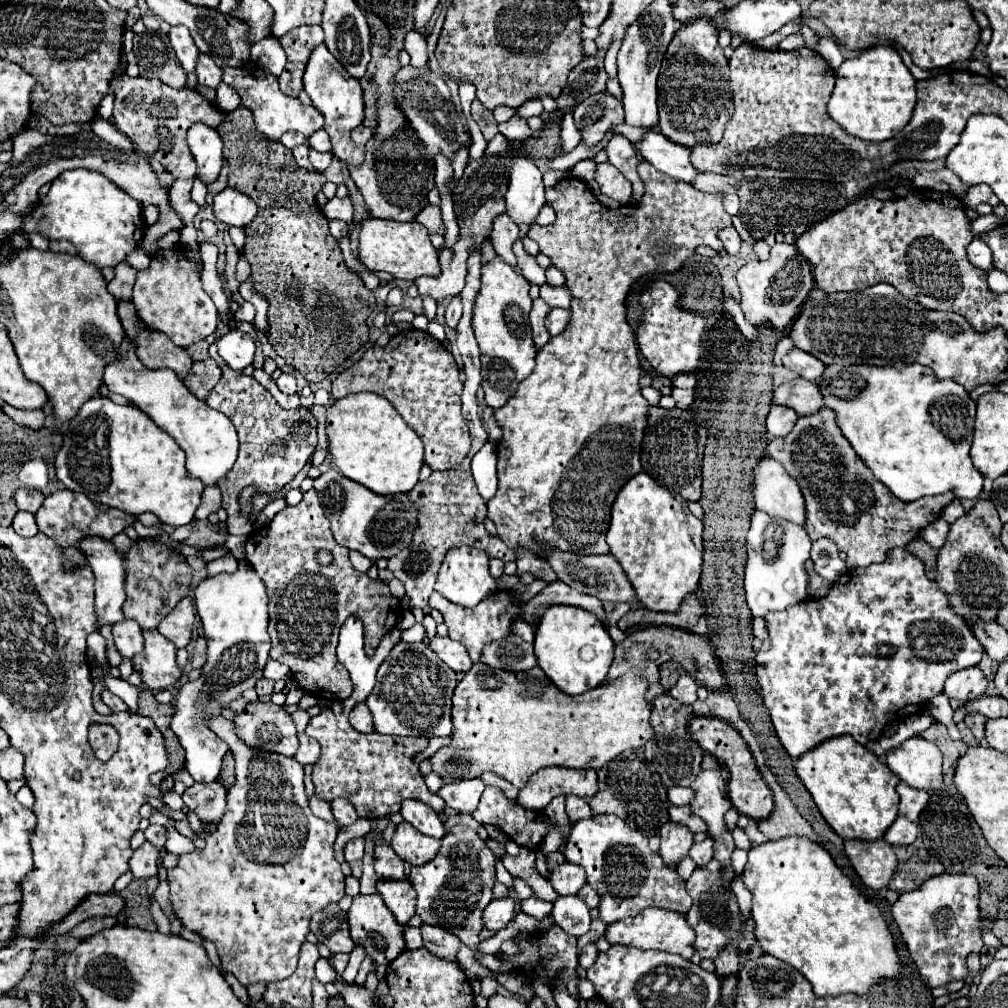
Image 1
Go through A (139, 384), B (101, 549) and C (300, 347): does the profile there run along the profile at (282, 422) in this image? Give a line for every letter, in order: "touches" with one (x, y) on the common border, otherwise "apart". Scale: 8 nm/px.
A: touches (235, 430)
B: apart
C: apart

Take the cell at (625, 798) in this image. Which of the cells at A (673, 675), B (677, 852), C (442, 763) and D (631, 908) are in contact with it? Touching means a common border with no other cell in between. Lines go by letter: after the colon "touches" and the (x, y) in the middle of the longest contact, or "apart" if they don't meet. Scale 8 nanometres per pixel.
A: apart
B: touches (661, 825)
C: touches (619, 755)
D: touches (625, 822)

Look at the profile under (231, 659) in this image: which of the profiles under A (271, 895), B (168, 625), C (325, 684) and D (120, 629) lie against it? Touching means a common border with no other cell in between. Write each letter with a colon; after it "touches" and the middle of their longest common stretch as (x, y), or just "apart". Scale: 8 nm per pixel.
A: touches (216, 733)
B: touches (194, 606)
C: touches (267, 604)
D: apart

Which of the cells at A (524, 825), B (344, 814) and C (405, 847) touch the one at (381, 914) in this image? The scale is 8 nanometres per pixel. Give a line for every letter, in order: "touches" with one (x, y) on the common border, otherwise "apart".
A: apart
B: apart
C: apart

